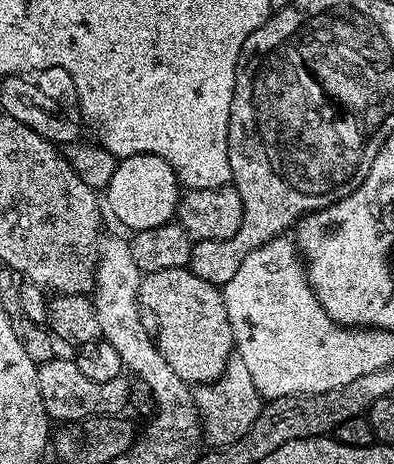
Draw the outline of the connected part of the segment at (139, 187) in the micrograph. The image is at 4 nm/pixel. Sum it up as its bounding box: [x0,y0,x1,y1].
[105,154,181,233]

